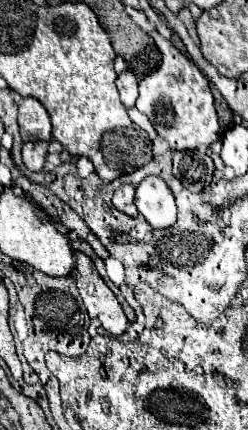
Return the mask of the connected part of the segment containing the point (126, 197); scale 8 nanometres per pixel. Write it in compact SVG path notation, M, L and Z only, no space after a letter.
M122 185L120 189L116 189L116 193L112 197L114 207L130 217L138 217L138 209L134 205L134 193L136 193L134 185Z

